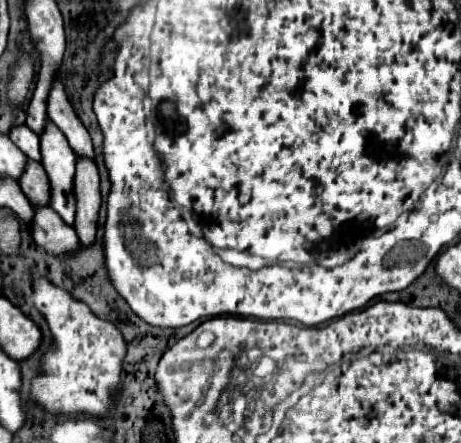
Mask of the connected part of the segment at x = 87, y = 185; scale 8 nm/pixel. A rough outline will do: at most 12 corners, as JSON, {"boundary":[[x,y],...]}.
{"boundary":[[78,159],[76,229],[82,245],[96,241],[100,175]]}

